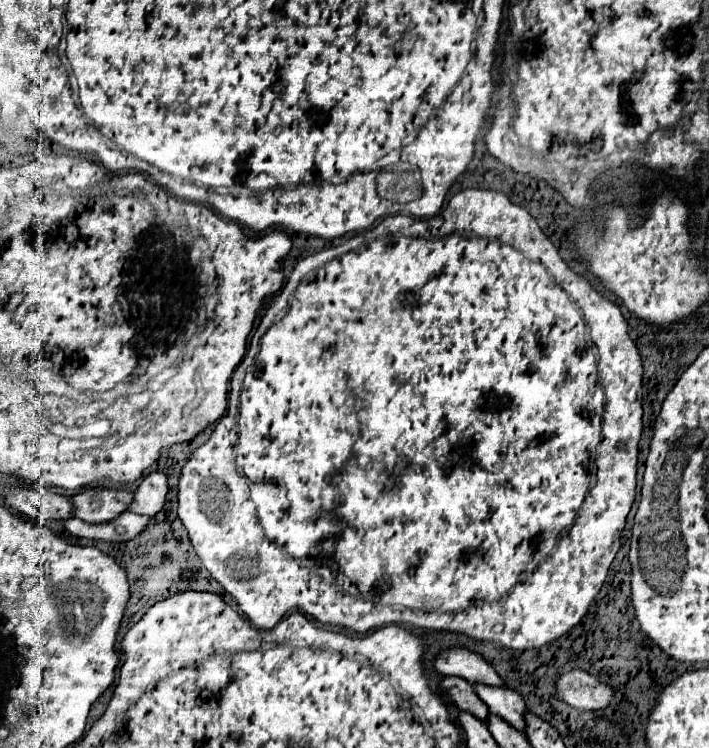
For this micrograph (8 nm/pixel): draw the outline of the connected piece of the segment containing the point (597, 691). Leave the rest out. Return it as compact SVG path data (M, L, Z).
M568 671L556 683L556 693L572 707L582 711L606 709L612 703L612 687L600 683L586 671Z

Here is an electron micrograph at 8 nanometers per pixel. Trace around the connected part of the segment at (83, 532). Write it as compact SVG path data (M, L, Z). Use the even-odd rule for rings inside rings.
M132 511L122 513L118 519L102 525L88 525L82 519L68 519L64 521L66 529L80 539L94 539L94 541L110 541L110 543L126 543L138 537L150 523L150 517L136 515Z

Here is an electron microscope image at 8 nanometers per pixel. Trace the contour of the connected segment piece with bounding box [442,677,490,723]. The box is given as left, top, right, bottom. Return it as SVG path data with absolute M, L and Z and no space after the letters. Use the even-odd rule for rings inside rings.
M444 677L442 679L442 691L462 709L468 711L472 715L476 715L476 719L486 723L486 715L490 715L486 703L478 697L478 693L474 693L474 687L470 683L466 683L460 677Z

